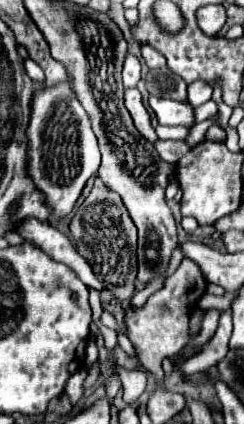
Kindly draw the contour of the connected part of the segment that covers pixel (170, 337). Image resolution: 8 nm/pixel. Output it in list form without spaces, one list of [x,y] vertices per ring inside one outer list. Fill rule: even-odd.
[[[185,257],[174,274],[168,277],[166,284],[160,290],[156,290],[144,306],[126,308],[124,314],[124,324],[128,328],[126,334],[134,344],[140,364],[154,374],[156,384],[160,384],[164,378],[162,360],[180,352],[190,340],[188,310],[196,306],[204,290],[206,290],[206,278],[202,276],[199,266]]]

